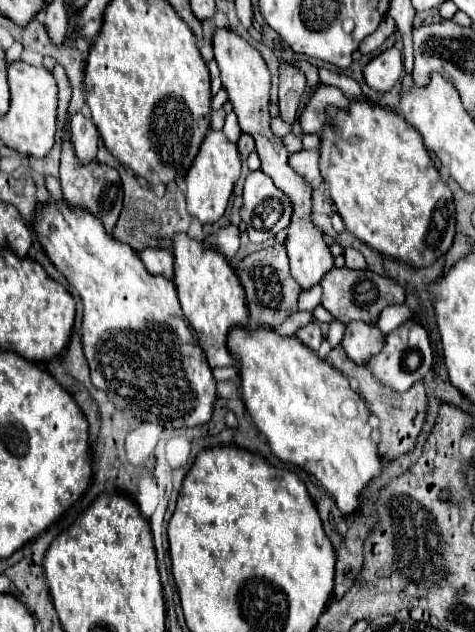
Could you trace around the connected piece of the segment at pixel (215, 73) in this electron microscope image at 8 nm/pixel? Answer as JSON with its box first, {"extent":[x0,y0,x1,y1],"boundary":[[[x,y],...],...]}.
{"extent":[207,60,221,96],"boundary":[[[211,60],[207,66],[209,66],[209,72],[211,72],[211,96],[215,96],[215,94],[221,90],[219,68],[217,68],[217,62],[215,62],[215,60]]]}

